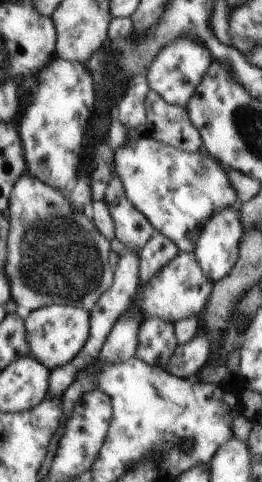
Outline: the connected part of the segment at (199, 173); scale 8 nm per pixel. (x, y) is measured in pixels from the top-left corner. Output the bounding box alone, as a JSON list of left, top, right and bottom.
[113,136,237,253]

